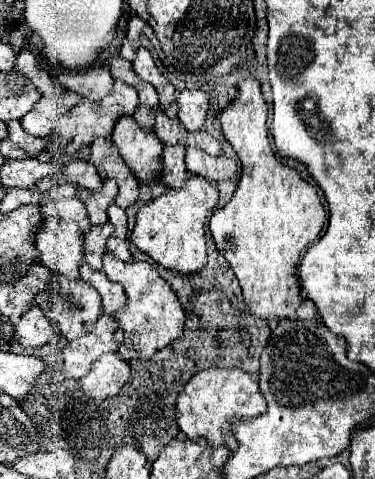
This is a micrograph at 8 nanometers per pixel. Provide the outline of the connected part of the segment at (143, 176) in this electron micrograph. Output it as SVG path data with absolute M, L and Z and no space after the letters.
M122 116L112 130L112 142L140 182L156 180L162 170L162 142L152 130L140 128L132 116Z

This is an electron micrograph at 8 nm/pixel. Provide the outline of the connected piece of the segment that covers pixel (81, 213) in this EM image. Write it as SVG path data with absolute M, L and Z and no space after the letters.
M68 198L68 200L54 200L48 206L44 206L44 214L56 214L64 220L72 220L78 224L82 232L90 228L90 218L86 216L84 202L78 198Z

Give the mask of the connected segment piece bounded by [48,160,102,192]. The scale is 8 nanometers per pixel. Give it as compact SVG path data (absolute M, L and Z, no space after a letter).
M74 160L74 162L62 166L62 170L58 174L48 176L48 180L56 182L56 184L66 184L66 182L80 184L82 188L86 188L90 192L100 190L100 184L102 184L102 178L98 176L96 168L86 160Z

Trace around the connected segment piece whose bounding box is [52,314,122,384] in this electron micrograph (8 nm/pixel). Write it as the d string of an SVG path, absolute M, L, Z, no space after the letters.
M100 314L92 334L84 334L64 344L62 368L54 372L52 382L58 384L60 380L66 378L74 378L74 380L82 378L90 370L90 364L96 358L100 358L106 352L116 352L120 342L122 342L122 330L118 322L108 314Z

